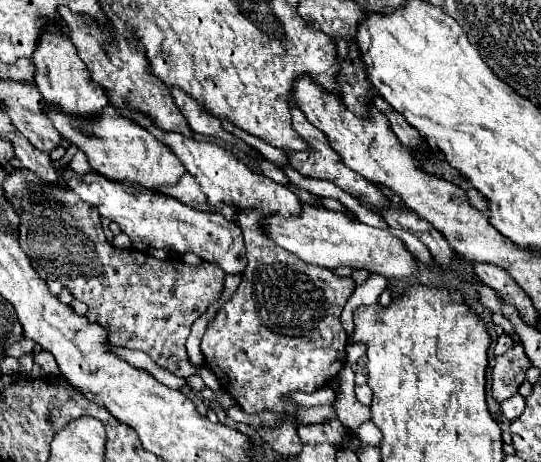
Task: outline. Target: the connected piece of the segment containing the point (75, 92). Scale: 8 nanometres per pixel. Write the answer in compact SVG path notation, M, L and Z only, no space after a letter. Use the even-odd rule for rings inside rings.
M50 28L40 38L38 48L36 48L32 60L34 60L34 68L36 68L36 72L34 72L34 84L38 86L40 94L44 96L44 100L54 102L60 108L64 108L66 114L70 114L70 116L74 116L78 120L90 120L104 106L108 106L104 88L92 80L86 64L78 56L74 44L60 30L56 32L54 28Z

